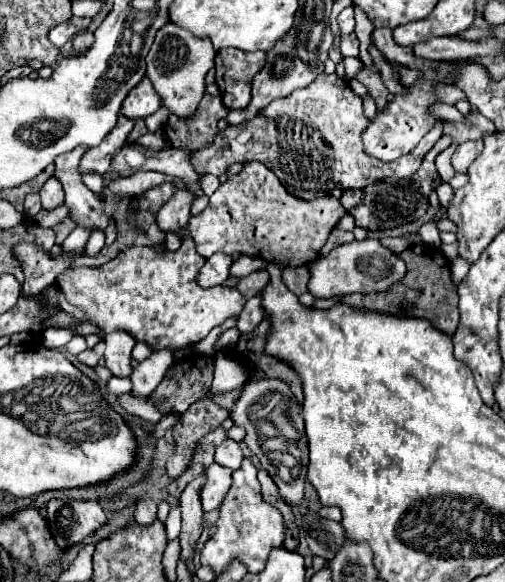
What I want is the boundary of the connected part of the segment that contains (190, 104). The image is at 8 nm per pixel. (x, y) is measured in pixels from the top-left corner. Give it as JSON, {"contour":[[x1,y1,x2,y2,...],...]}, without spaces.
{"contour":[[167,23,155,35,155,43,147,55,147,77,153,83,153,89,163,101,163,107,179,119,189,119,195,115,199,101,205,93,205,73,215,65,215,49,209,39,195,39,187,35,181,27]]}

